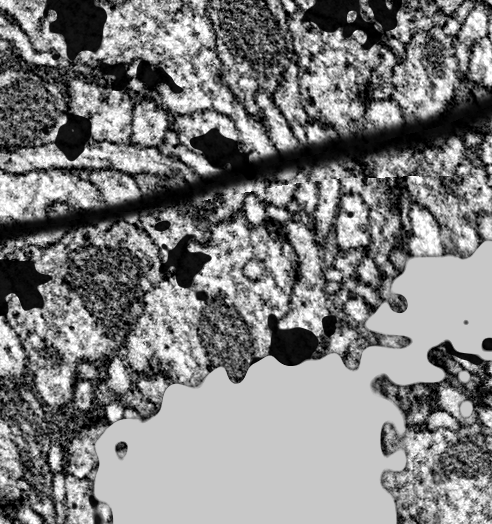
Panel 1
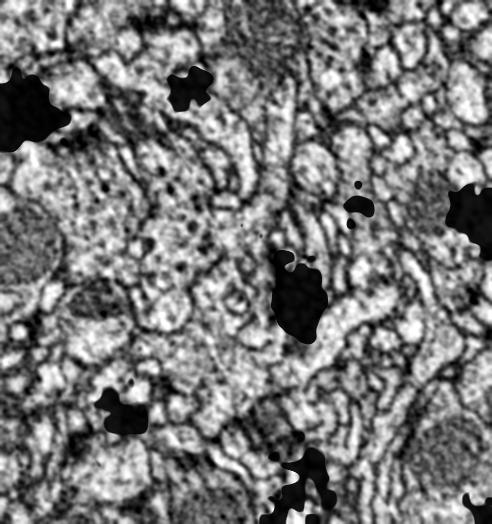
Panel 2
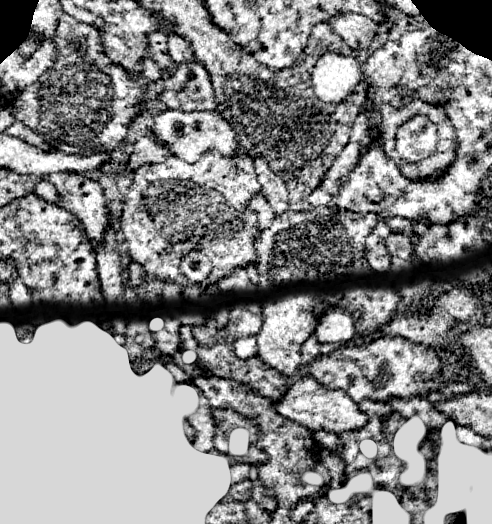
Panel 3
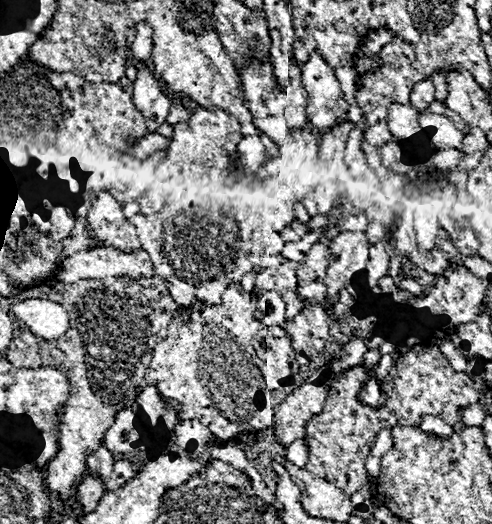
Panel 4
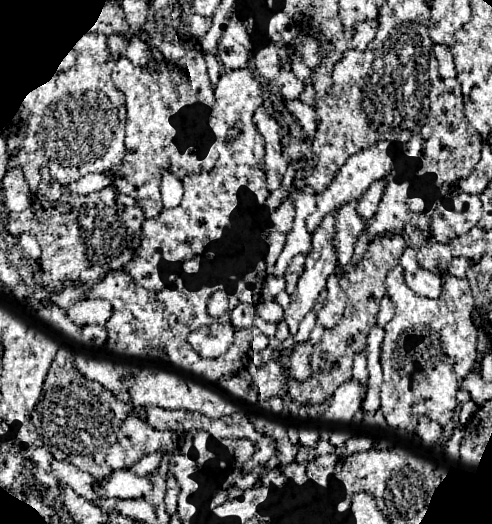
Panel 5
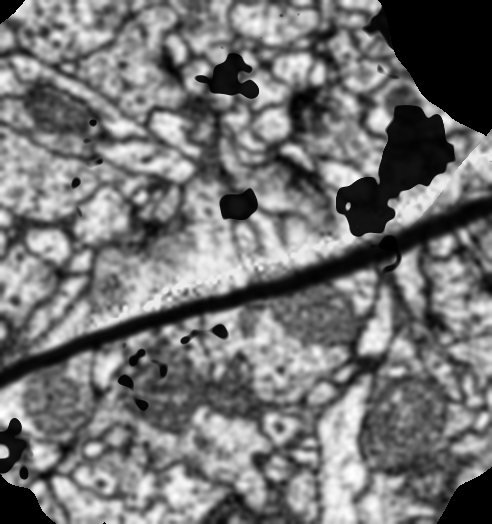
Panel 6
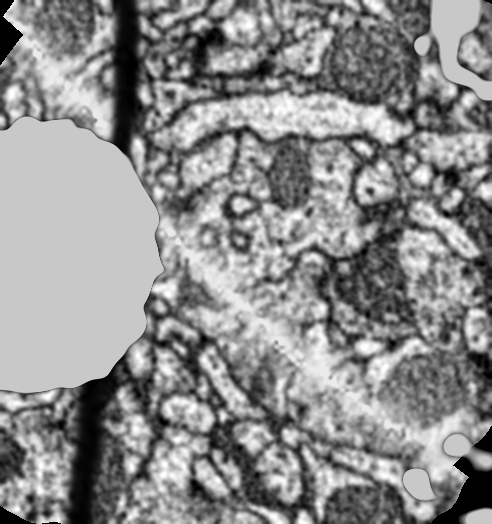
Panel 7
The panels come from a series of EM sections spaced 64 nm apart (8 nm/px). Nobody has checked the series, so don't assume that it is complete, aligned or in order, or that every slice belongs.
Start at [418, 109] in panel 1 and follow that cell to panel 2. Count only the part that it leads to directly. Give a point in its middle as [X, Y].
[409, 39]

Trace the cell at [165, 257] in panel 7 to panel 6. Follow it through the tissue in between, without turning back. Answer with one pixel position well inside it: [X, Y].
[247, 238]

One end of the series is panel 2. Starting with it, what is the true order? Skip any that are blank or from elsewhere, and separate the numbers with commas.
2, 5, 7, 1, 6, 4, 3

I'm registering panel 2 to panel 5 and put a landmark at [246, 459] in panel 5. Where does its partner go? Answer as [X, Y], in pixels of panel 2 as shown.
[350, 408]

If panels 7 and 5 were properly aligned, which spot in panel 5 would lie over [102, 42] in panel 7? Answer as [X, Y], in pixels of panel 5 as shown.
[376, 467]

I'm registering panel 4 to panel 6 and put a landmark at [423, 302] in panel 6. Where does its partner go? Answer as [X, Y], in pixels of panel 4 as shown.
[309, 419]

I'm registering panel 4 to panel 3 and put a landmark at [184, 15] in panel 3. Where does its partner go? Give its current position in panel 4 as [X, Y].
[73, 483]

